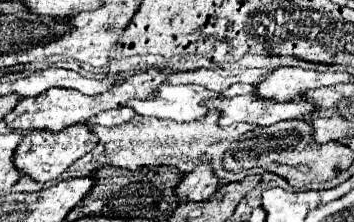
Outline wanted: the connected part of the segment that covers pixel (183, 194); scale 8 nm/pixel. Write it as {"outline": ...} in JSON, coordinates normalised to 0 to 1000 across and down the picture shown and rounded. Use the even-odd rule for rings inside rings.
{"outline":[[[576,734],[525,779],[492,869],[508,905],[582,905],[605,860],[616,860],[616,797],[605,788],[599,743]]]}

